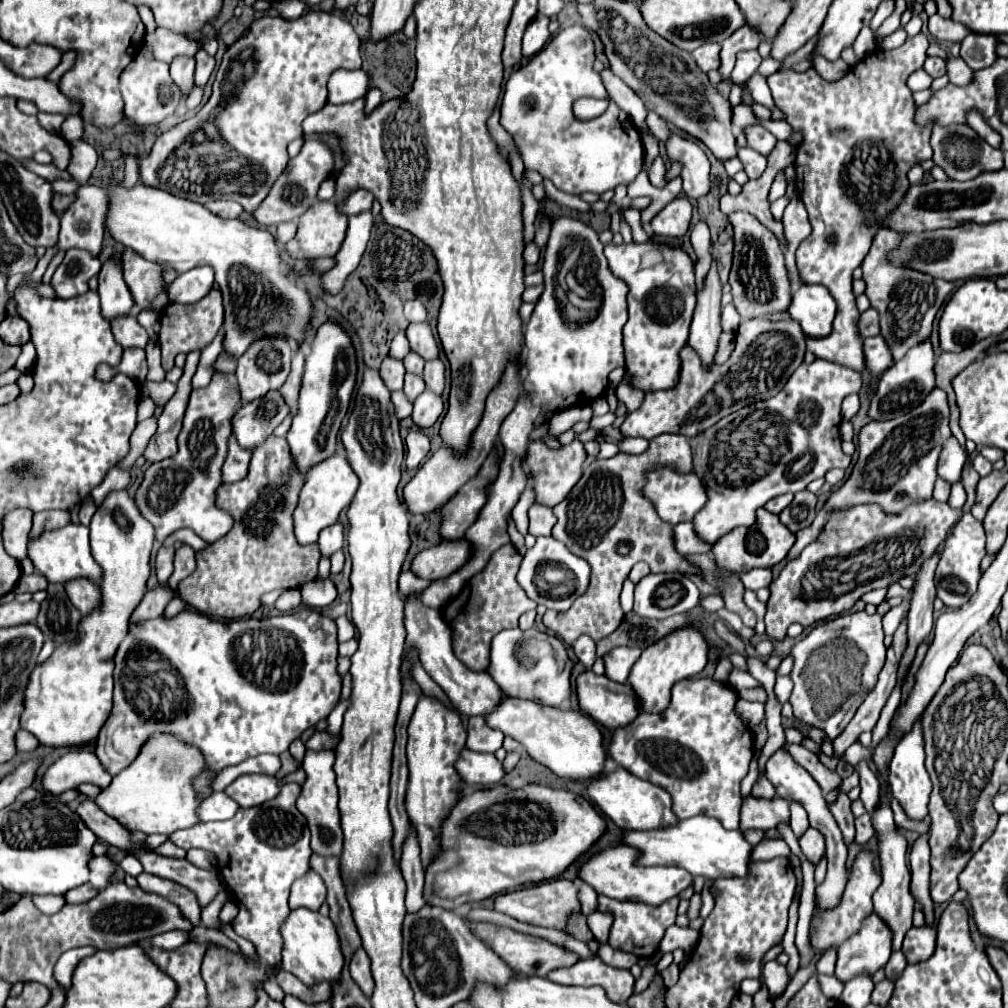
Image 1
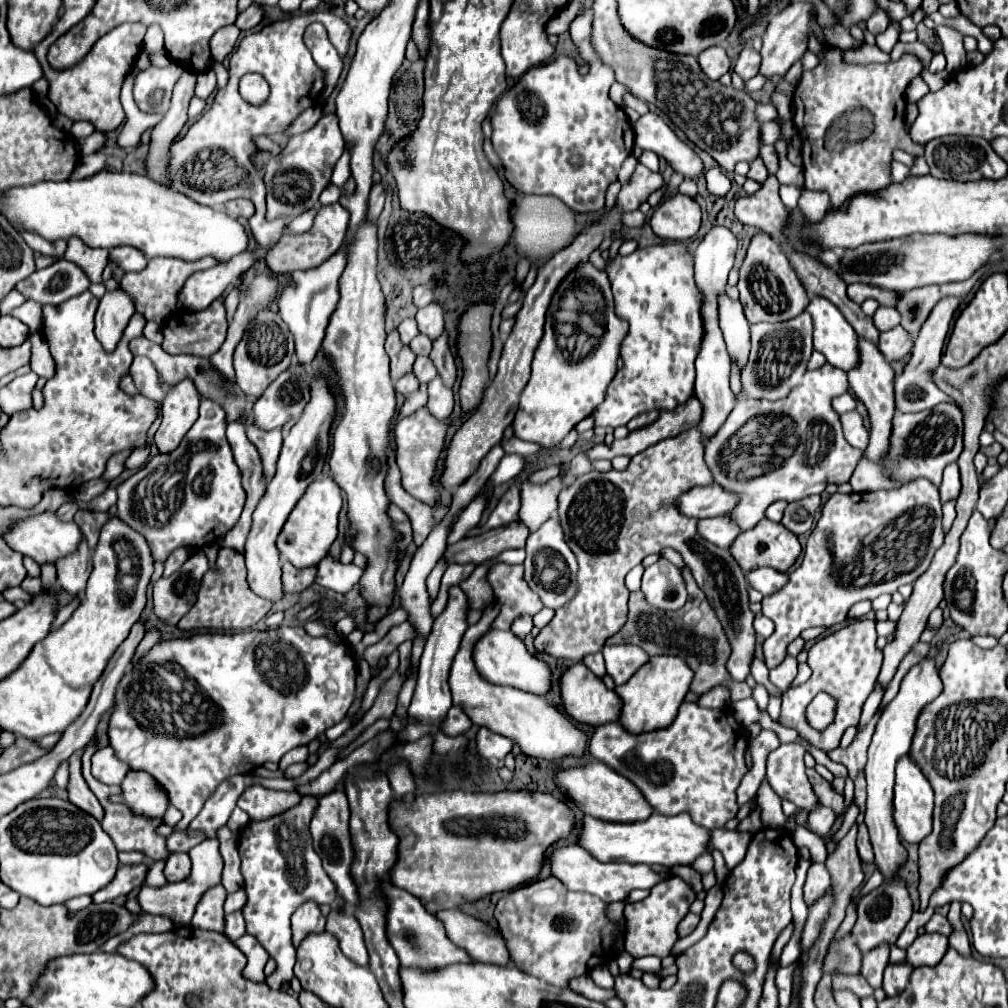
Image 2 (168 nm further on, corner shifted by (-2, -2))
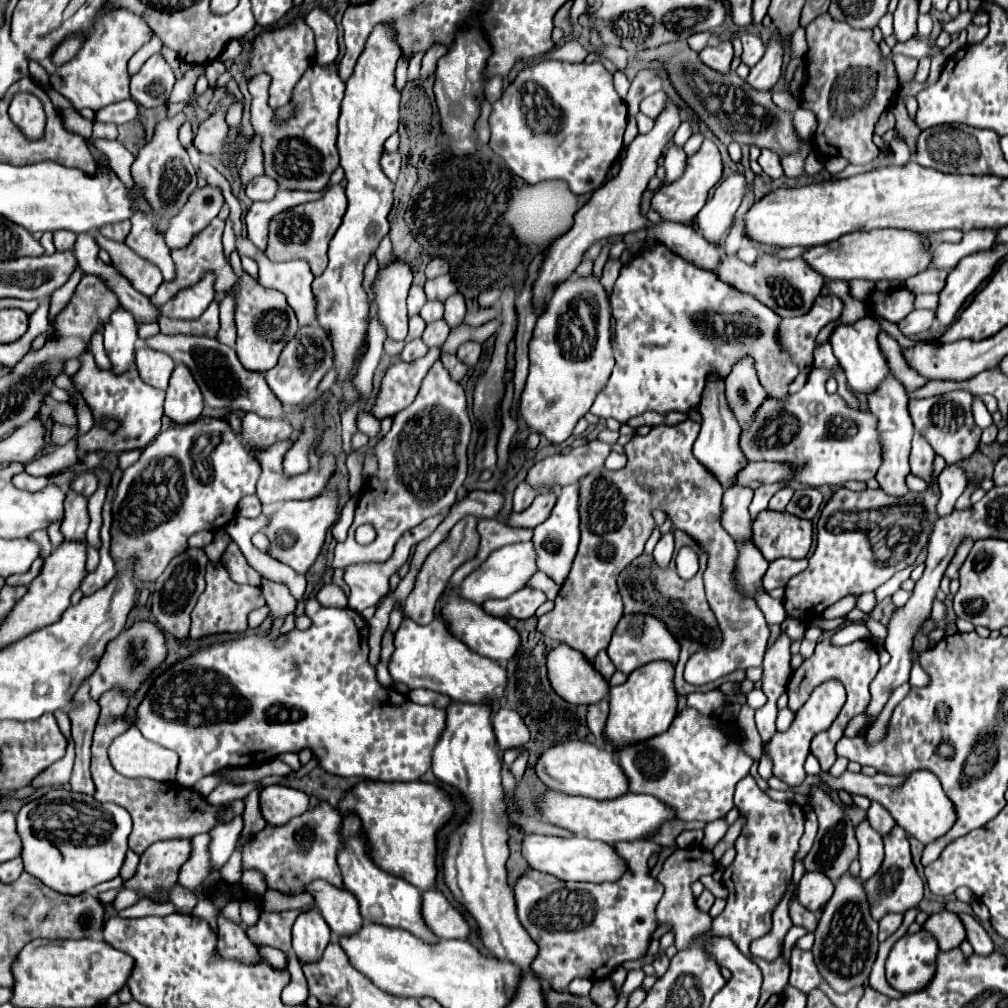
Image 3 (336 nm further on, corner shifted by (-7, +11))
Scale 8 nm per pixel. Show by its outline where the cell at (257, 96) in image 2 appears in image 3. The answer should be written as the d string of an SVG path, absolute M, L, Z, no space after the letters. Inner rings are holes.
M312 65L294 89L292 101L298 105L296 117L280 127L274 127L274 111L268 107L270 82L271 77L268 73L258 73L248 83L248 91L252 95L252 125L256 129L256 135L262 137L266 175L276 179L280 187L290 191L320 191L326 187L332 171L338 167L340 161L336 149L336 119L340 115L340 103L344 97L344 81L338 77L336 65Z

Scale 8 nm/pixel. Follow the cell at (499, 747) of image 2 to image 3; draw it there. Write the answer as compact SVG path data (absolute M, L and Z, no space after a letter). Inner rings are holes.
M498 709L498 713L492 717L492 727L496 735L496 743L502 751L522 747L528 739L528 727L524 725L522 717L512 709Z

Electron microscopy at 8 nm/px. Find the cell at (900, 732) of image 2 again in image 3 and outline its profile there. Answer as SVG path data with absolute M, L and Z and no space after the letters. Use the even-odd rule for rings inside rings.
M914 661L914 665L912 665L910 685L912 685L912 687L926 687L926 685L928 685L928 673L924 673L918 663L920 663L920 661Z

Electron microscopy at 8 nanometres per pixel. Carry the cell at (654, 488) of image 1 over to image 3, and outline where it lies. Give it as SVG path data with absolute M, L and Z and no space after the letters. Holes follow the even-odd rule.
M758 461L758 463L750 463L748 467L744 467L744 471L740 471L740 475L736 475L736 483L734 485L758 489L760 485L778 483L782 479L788 479L790 475L792 475L792 467L790 465Z

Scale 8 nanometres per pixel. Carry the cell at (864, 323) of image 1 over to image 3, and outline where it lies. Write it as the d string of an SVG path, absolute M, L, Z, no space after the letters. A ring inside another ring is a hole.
M921 294L915 299L916 309L931 309L935 310L938 306L938 294Z

